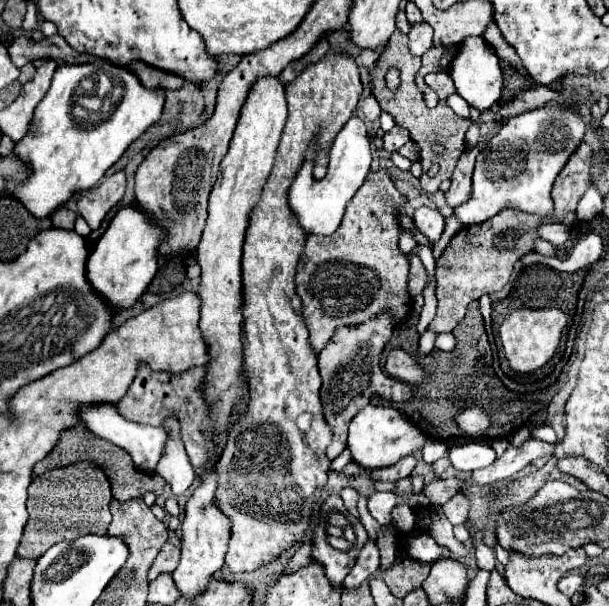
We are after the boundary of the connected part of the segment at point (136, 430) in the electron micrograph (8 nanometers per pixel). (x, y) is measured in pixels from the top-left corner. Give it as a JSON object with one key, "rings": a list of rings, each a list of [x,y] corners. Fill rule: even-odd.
{"rings":[[[97,404],[97,406],[89,406],[81,412],[81,422],[97,436],[121,446],[125,452],[129,452],[129,456],[133,458],[133,464],[137,464],[137,470],[145,470],[149,474],[155,472],[157,468],[157,462],[163,454],[163,448],[165,448],[165,438],[167,434],[161,430],[161,428],[151,428],[151,426],[145,426],[145,424],[135,424],[135,422],[129,422],[125,420],[115,404]]]}

